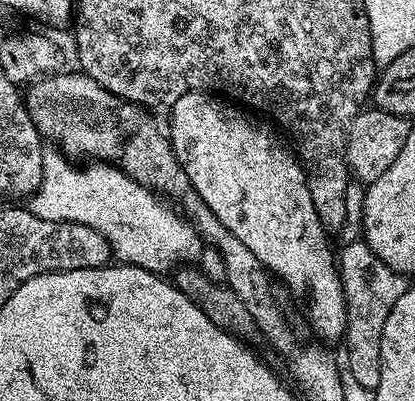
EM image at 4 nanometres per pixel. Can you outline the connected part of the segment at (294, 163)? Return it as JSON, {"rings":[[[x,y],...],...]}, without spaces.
{"rings":[[[194,90],[185,96],[181,96],[181,100],[177,100],[169,107],[169,114],[171,114],[171,130],[169,129],[171,146],[175,150],[175,155],[181,164],[181,168],[187,174],[187,179],[191,182],[191,189],[195,190],[199,199],[211,209],[213,216],[217,216],[217,220],[221,220],[221,224],[225,224],[225,228],[229,228],[229,232],[233,232],[233,236],[237,236],[237,240],[241,240],[241,244],[246,244],[249,248],[249,252],[253,252],[253,256],[257,256],[257,260],[261,260],[261,264],[268,272],[274,275],[276,279],[283,278],[284,284],[287,285],[293,293],[300,294],[300,296],[307,301],[307,318],[311,321],[312,328],[316,330],[314,333],[318,335],[320,339],[342,339],[347,329],[347,301],[345,300],[343,284],[339,279],[337,254],[334,249],[331,251],[331,242],[327,239],[330,238],[328,231],[323,229],[321,220],[317,216],[317,208],[313,208],[313,196],[309,192],[307,174],[303,170],[303,163],[299,161],[298,157],[296,157],[290,149],[287,151],[286,148],[283,147],[282,140],[270,130],[270,128],[272,129],[270,125],[267,125],[268,127],[262,126],[257,119],[250,118],[250,116],[255,116],[248,113],[246,109],[240,108],[238,105],[235,105],[236,107],[230,106],[230,104],[235,105],[230,101],[224,100],[222,97],[216,96],[214,93]]]}

